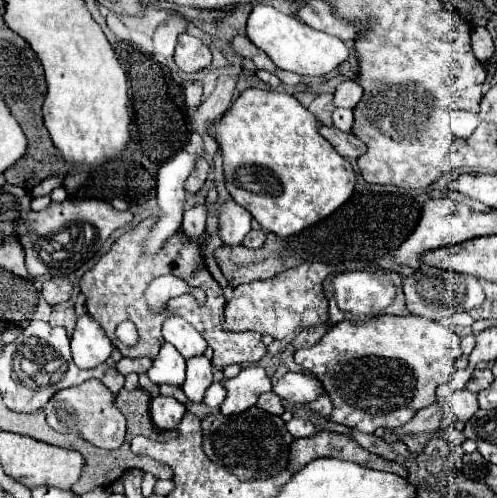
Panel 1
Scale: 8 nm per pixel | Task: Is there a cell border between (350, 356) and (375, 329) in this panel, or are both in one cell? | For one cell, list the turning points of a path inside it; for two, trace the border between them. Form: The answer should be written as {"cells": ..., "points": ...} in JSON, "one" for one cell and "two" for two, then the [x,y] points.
{"cells":"one","points":[[358,340]]}

